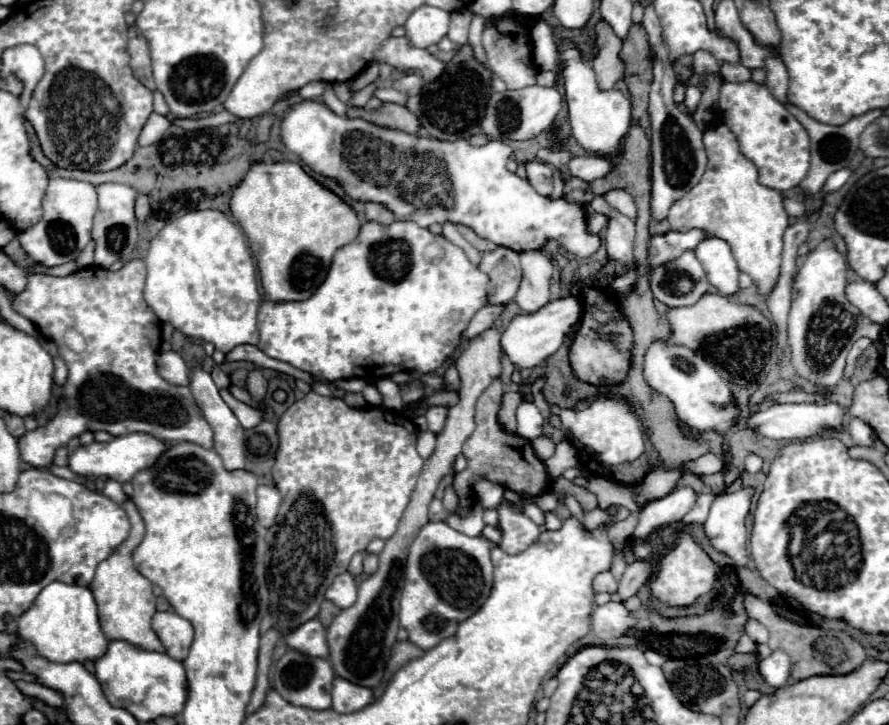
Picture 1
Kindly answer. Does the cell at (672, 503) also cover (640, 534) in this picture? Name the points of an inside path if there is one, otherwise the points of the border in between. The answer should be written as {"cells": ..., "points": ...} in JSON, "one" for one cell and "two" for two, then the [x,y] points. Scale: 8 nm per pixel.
{"cells":"one","points":[[656,521]]}

